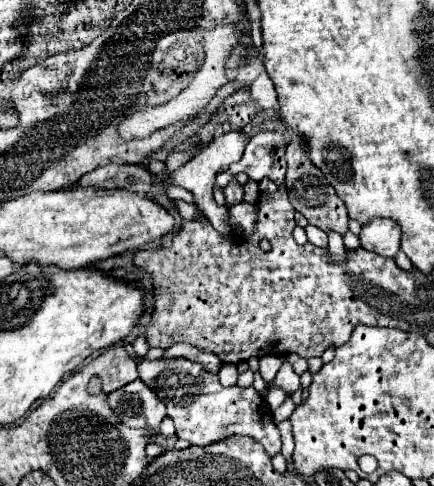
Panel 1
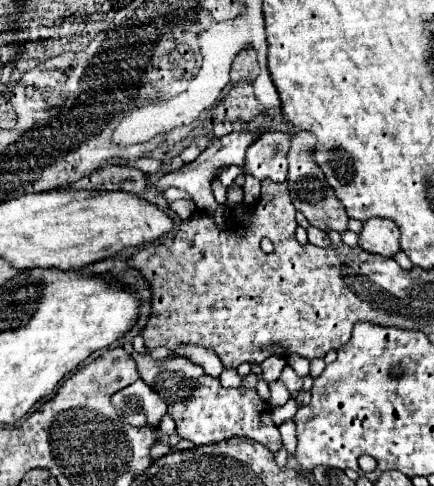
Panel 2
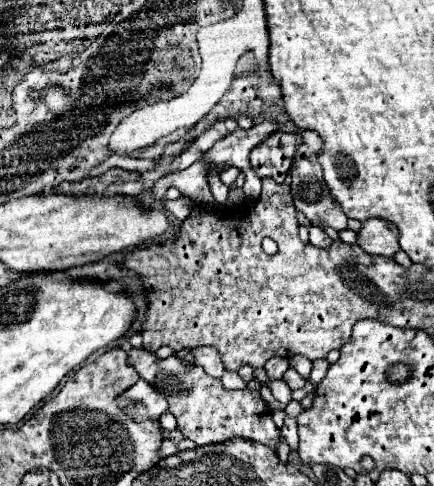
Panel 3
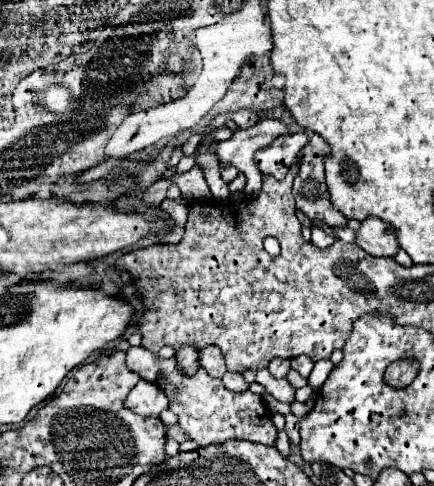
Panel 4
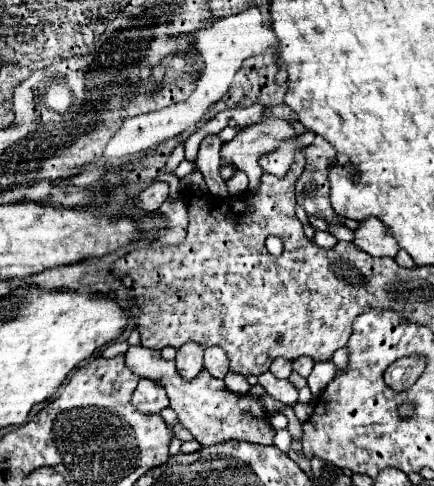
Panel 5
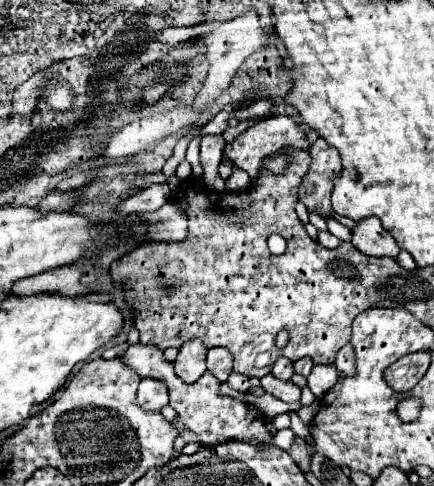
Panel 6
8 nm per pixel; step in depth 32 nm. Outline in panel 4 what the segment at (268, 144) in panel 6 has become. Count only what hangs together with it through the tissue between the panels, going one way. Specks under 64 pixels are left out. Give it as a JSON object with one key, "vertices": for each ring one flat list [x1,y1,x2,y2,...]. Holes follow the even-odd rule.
{"vertices":[[264,118,248,130,238,128,230,140,218,142,216,154,220,164,236,166,240,172,246,174,248,178,244,188,246,196,254,196,256,192,260,192,260,182,262,182,262,172,254,162,254,154,258,150,268,148,276,138,286,134,290,134,290,130,282,120]]}

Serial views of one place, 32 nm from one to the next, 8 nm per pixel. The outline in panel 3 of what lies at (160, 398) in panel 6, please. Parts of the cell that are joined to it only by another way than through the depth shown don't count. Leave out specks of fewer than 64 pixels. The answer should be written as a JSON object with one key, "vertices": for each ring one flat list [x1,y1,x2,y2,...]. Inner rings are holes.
{"vertices":[[138,380,132,388,128,388,128,392,120,396,118,404,134,416,148,416,150,420,158,420,160,414,168,408,166,396,144,380]]}

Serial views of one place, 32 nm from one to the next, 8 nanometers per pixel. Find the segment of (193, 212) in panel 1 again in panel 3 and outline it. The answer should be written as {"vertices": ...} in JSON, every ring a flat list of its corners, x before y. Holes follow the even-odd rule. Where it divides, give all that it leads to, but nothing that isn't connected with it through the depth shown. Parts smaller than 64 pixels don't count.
{"vertices":[[178,198,178,200,164,200,164,208,170,210,180,222,184,222,184,218,188,218,190,208,192,208,192,200,188,198]]}

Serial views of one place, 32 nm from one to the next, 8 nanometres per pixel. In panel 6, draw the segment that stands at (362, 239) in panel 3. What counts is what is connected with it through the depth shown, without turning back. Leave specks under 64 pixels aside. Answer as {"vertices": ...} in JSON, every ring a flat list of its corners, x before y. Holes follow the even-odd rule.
{"vertices":[[368,216,352,228,352,244,366,256,396,258,400,248,390,232,386,232,376,216]]}

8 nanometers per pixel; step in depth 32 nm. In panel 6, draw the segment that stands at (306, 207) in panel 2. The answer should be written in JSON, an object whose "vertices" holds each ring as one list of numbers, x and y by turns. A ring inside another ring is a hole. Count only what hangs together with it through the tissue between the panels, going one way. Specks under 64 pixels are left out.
{"vertices":[[318,138,308,152,310,152,310,156,312,156,312,168,308,170,306,178,302,180,302,184,300,184,300,188,298,188,298,200,304,202,310,212,318,212,320,216,332,216,330,196,332,196,334,178,336,178,336,174,340,174,340,170,342,170,340,154,338,154,336,148,328,146,324,138]]}

